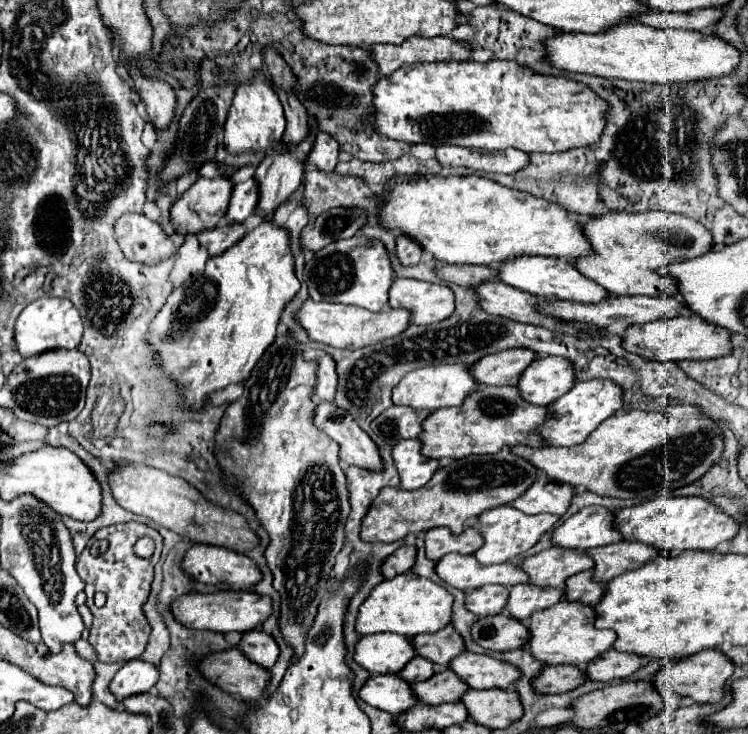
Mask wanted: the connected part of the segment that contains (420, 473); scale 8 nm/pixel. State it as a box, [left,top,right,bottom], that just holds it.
[392,440,438,490]

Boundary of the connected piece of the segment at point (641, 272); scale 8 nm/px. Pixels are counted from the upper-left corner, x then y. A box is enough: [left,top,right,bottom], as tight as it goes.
[576,212,712,296]

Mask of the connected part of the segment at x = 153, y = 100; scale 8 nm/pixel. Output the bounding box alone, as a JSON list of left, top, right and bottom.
[130,66,176,128]

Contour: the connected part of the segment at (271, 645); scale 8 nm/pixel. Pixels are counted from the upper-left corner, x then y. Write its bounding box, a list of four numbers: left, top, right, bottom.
[238,630,280,668]

